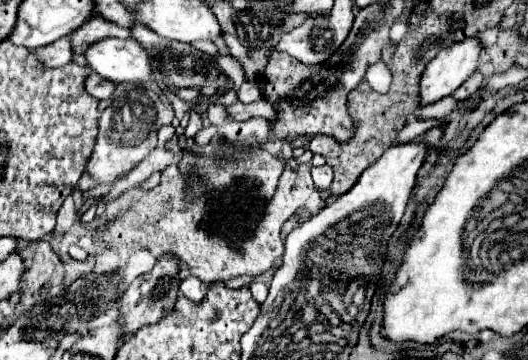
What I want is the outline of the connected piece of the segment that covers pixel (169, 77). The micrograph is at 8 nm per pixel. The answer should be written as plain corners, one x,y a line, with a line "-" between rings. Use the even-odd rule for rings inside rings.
135,28
135,30
131,30
131,36
137,38
143,48
147,48
151,68
153,68
153,80
165,94
165,100
169,100
173,104
177,118
183,118
191,110
203,112
203,110
207,110
209,104
229,106
229,104
237,102
235,90
245,82
245,70
235,58
209,56
205,52
191,48
189,44
165,40
157,34
149,32
149,28

